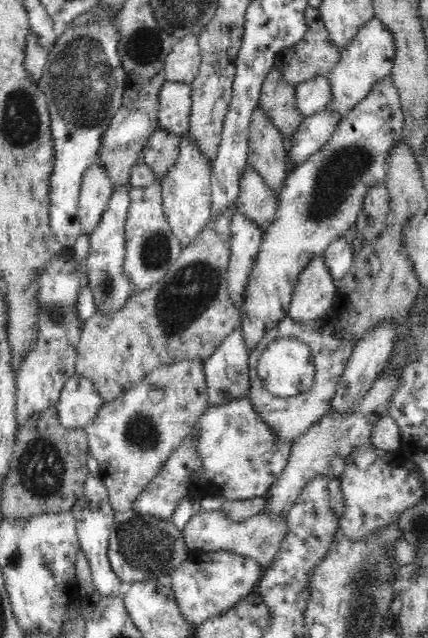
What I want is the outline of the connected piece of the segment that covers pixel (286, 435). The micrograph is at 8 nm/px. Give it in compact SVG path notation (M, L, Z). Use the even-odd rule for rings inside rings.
M324 314L322 318L304 324L294 323L294 320L287 315L286 318L282 318L283 320L278 324L277 328L268 332L256 348L249 353L249 396L250 401L252 401L252 407L258 413L257 415L269 426L269 429L279 442L296 442L299 436L302 436L320 418L324 418L329 413L332 398L336 396L335 390L338 381L356 344L344 341L343 334L340 331L336 331L337 321L334 321L334 318L336 318L334 314ZM282 338L298 340L311 348L316 374L307 392L286 398L286 406L284 408L266 408L266 398L270 394L262 392L264 387L260 386L261 378L257 371L257 364L259 363L259 356L264 352L264 349L272 342Z

